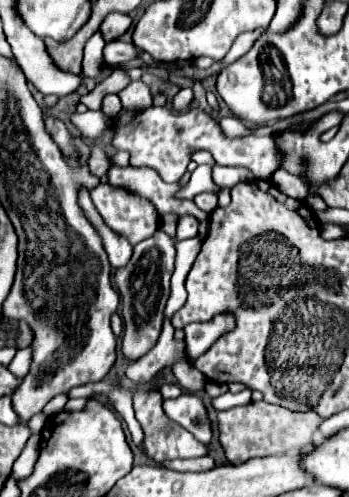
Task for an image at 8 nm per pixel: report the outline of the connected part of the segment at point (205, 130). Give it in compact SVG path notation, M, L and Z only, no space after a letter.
M150 106L146 110L140 110L132 124L124 128L116 128L114 146L118 150L130 152L130 164L132 166L150 166L154 168L164 182L178 182L186 166L190 162L190 154L194 150L208 150L216 164L220 166L244 166L248 168L256 178L270 180L270 176L282 166L284 154L282 148L276 144L274 136L246 136L246 138L226 138L220 130L220 124L216 124L206 112L198 108L190 108L186 112L174 112L160 106Z

